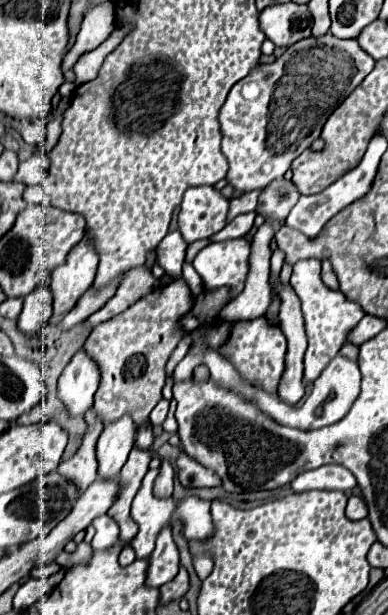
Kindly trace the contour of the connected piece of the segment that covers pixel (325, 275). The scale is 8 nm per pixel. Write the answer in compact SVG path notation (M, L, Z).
M328 259L322 261L322 281L324 281L326 287L330 287L330 285L338 285L338 279L336 279L336 275L334 275L332 265L330 265Z

